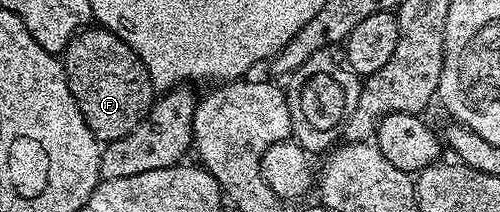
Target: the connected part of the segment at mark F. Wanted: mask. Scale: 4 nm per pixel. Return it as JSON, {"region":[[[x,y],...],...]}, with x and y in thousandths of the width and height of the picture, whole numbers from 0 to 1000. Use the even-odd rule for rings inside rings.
{"region":[[[182,118],[154,151],[134,226],[122,245],[122,292],[134,344],[138,420],[162,514],[162,552],[170,552],[170,590],[178,590],[200,679],[212,684],[250,646],[266,608],[274,608],[278,575],[302,528],[302,491],[310,481],[314,434],[302,396],[298,344],[270,236],[250,212],[250,193],[242,193],[242,175],[226,151],[196,118]]]}

